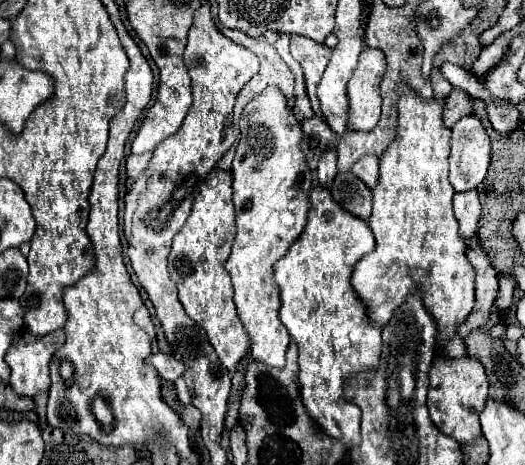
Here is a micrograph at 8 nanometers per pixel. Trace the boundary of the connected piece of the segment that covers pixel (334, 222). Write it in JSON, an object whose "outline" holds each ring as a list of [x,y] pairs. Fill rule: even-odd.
{"outline":[[[321,185],[309,193],[311,209],[303,233],[275,263],[273,281],[279,287],[279,319],[299,347],[301,397],[309,415],[327,435],[355,447],[361,441],[361,411],[343,397],[343,383],[351,373],[377,367],[381,355],[381,327],[369,319],[369,309],[351,285],[355,263],[375,247],[367,221],[339,207]]]}

